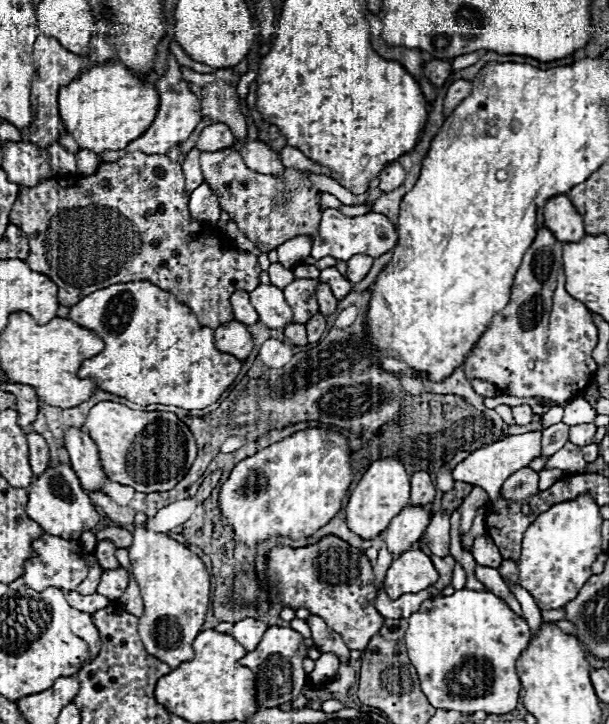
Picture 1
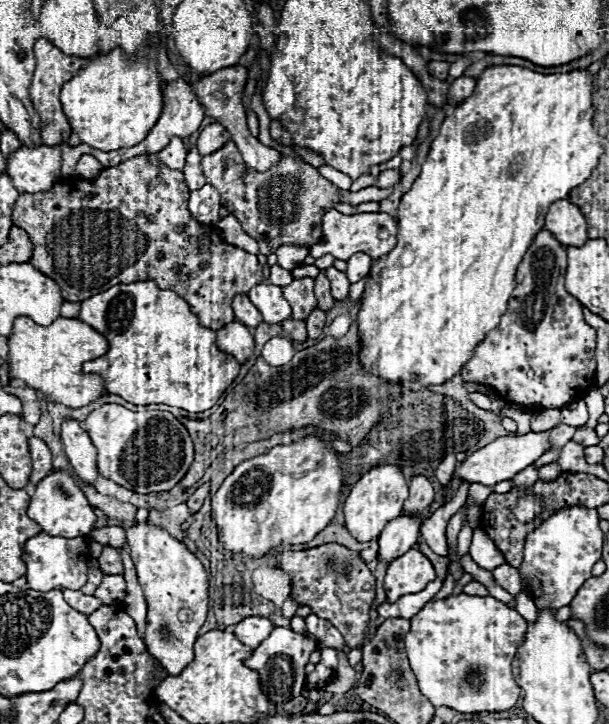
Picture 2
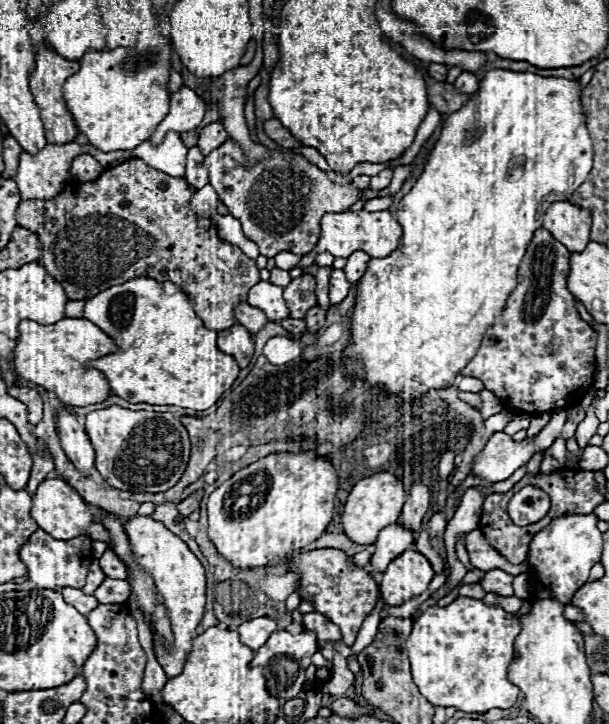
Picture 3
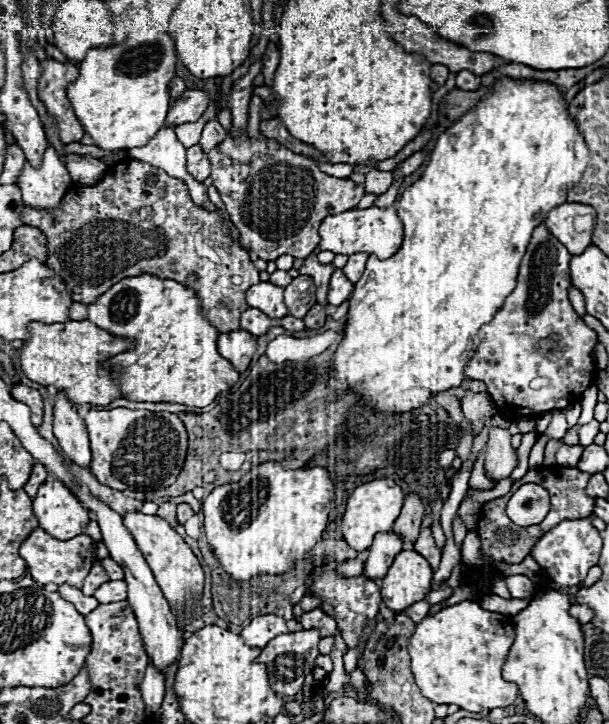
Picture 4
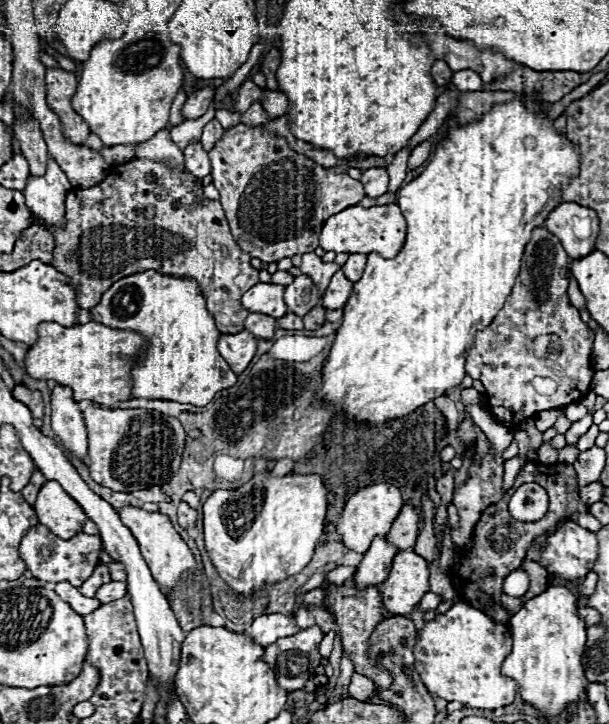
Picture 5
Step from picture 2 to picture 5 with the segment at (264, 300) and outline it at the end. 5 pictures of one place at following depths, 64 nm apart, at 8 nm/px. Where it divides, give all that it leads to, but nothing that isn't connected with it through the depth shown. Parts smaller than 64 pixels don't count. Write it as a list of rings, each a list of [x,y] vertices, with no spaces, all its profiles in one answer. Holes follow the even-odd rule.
[[[260,282],[242,296],[242,306],[248,312],[258,310],[258,314],[270,314],[272,318],[282,318],[282,314],[288,312],[282,294],[284,294],[284,286]]]

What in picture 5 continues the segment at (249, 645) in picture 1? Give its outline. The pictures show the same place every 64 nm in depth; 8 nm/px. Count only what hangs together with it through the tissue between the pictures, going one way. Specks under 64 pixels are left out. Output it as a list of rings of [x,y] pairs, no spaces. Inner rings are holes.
[[[266,614],[266,616],[256,618],[252,622],[250,630],[246,630],[246,634],[254,642],[258,642],[260,646],[270,646],[278,638],[288,638],[290,634],[296,634],[298,630],[300,628],[294,626],[288,616],[284,616],[284,614]]]

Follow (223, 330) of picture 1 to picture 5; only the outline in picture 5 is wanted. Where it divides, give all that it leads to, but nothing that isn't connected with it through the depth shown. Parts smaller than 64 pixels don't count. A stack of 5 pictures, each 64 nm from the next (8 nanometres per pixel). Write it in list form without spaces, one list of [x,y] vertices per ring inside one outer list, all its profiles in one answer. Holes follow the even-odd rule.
[[[248,330],[238,334],[222,334],[218,340],[218,352],[230,364],[230,368],[240,374],[256,354],[256,338]]]

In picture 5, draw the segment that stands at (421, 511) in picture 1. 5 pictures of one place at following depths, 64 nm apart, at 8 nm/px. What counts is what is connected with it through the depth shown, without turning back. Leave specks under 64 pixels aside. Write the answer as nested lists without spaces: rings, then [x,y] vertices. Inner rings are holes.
[[[374,538],[372,546],[364,554],[362,562],[358,564],[352,582],[358,590],[364,590],[366,586],[378,586],[386,580],[386,574],[390,572],[392,560],[394,560],[396,548],[386,544],[384,538]]]

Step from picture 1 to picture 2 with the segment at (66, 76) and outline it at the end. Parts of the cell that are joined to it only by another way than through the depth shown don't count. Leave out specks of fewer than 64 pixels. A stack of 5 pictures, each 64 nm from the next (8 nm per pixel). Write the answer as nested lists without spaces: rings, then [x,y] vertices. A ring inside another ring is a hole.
[[[38,38],[34,44],[34,54],[36,54],[36,72],[30,84],[30,96],[34,102],[34,108],[40,114],[40,132],[42,132],[42,142],[46,146],[56,146],[56,144],[64,144],[66,142],[66,134],[72,134],[68,118],[64,116],[62,104],[60,104],[60,90],[64,86],[64,82],[68,82],[80,68],[82,62],[86,64],[84,58],[76,58],[76,56],[68,56],[62,54],[56,46],[52,46],[46,38]]]

